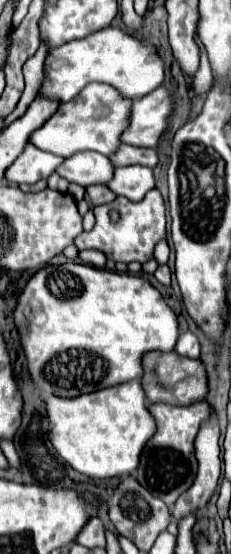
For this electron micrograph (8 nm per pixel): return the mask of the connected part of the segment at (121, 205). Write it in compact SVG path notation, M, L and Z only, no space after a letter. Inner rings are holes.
M152 189L152 193L148 193L148 197L144 197L138 203L128 201L126 197L116 197L110 205L94 207L94 215L96 215L94 229L92 231L82 231L74 239L74 245L76 245L78 251L98 249L114 261L124 261L124 263L140 261L140 263L146 263L148 259L152 259L154 245L166 235L166 205L164 205L164 199L162 199L158 189ZM110 209L120 211L120 221L118 223L110 221L110 215L108 215Z

